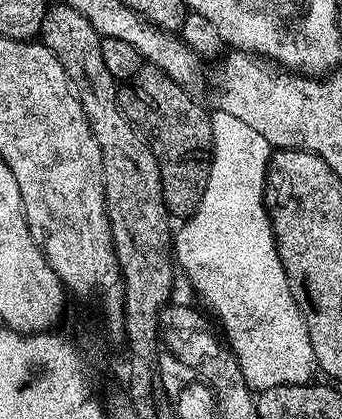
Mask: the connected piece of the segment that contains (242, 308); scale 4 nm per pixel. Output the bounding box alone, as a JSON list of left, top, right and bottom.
[180,112,319,390]

